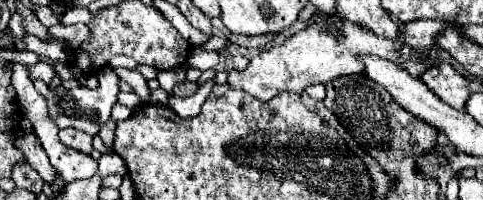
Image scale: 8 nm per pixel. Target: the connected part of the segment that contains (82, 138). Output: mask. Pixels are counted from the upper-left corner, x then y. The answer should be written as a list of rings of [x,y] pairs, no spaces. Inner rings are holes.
[[[64,128],[64,130],[58,132],[58,138],[68,148],[74,148],[74,150],[84,152],[84,154],[92,152],[92,136],[86,134],[86,132],[80,132],[80,130],[74,130],[74,128]]]

